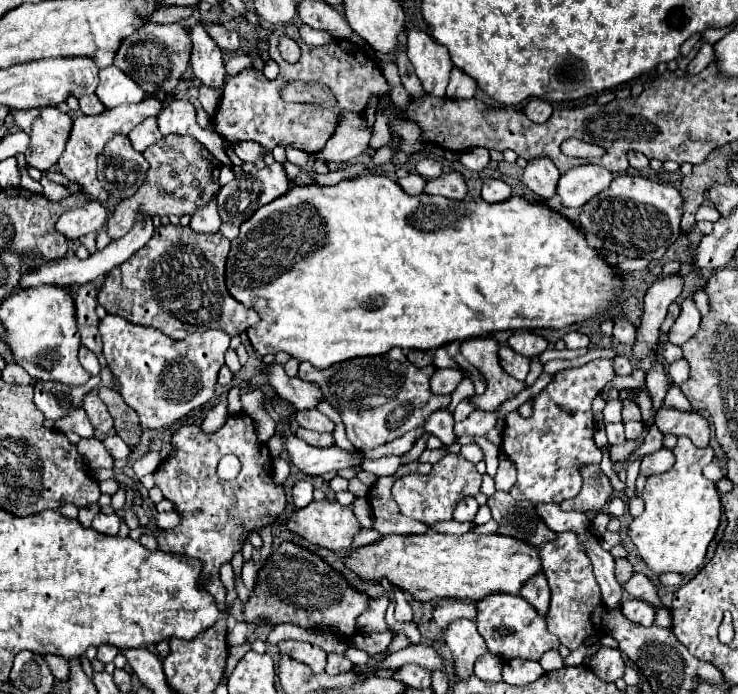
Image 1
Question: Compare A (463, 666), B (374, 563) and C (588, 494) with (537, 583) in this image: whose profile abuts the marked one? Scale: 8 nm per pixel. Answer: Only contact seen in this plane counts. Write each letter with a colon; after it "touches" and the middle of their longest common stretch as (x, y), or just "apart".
A: apart
B: touches (527, 581)
C: apart

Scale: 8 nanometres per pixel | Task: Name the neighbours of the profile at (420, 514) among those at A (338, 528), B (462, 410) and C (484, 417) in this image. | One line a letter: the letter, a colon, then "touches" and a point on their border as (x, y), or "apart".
A: apart
B: apart
C: apart

